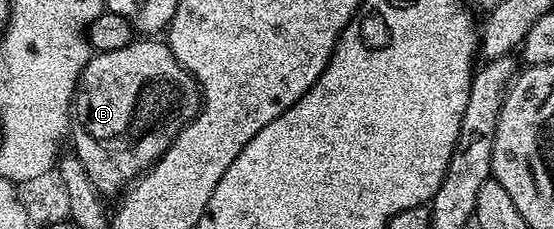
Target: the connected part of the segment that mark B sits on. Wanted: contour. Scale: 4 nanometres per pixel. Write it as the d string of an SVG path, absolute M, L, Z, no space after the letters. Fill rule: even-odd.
M141 37L138 40L138 43L137 40L130 42L125 48L96 52L77 78L77 90L72 95L72 150L77 159L83 161L87 177L91 177L102 193L120 192L148 171L201 110L201 92L197 81L181 68L168 42L157 37Z

